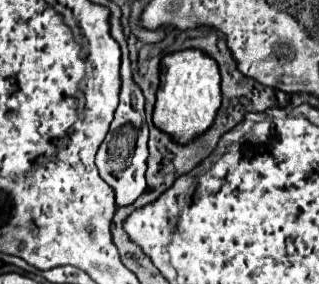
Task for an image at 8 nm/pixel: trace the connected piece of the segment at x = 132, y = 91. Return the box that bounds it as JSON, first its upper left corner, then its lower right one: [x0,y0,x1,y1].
[96,38,148,206]

